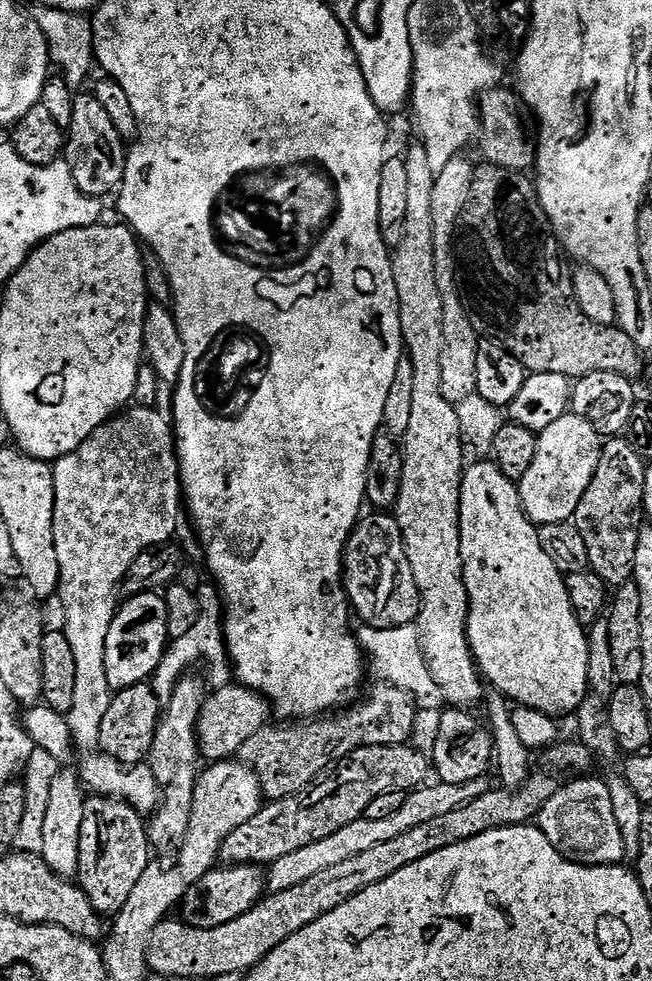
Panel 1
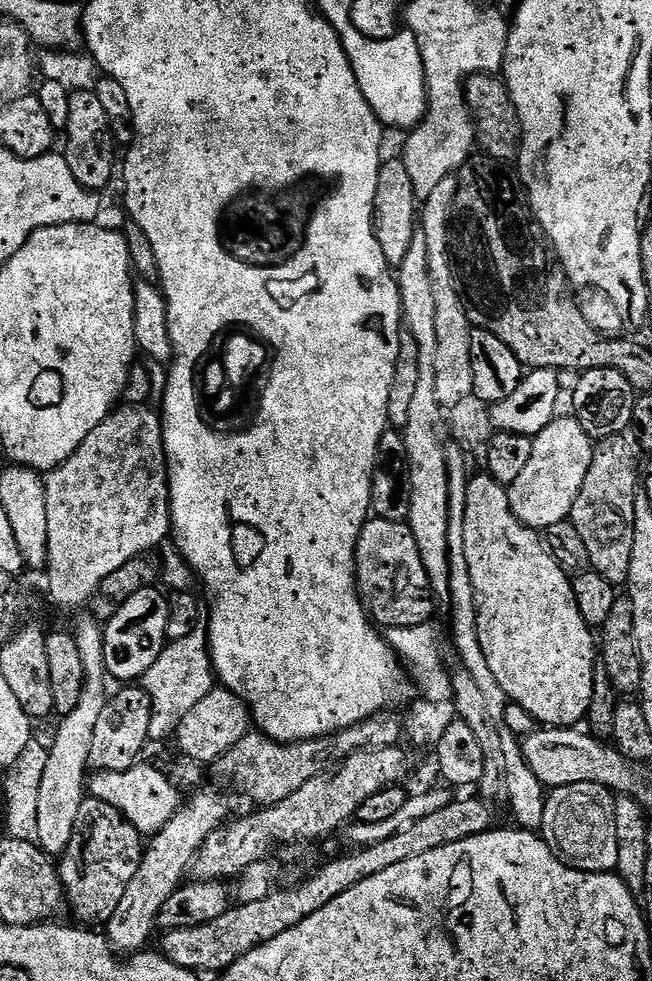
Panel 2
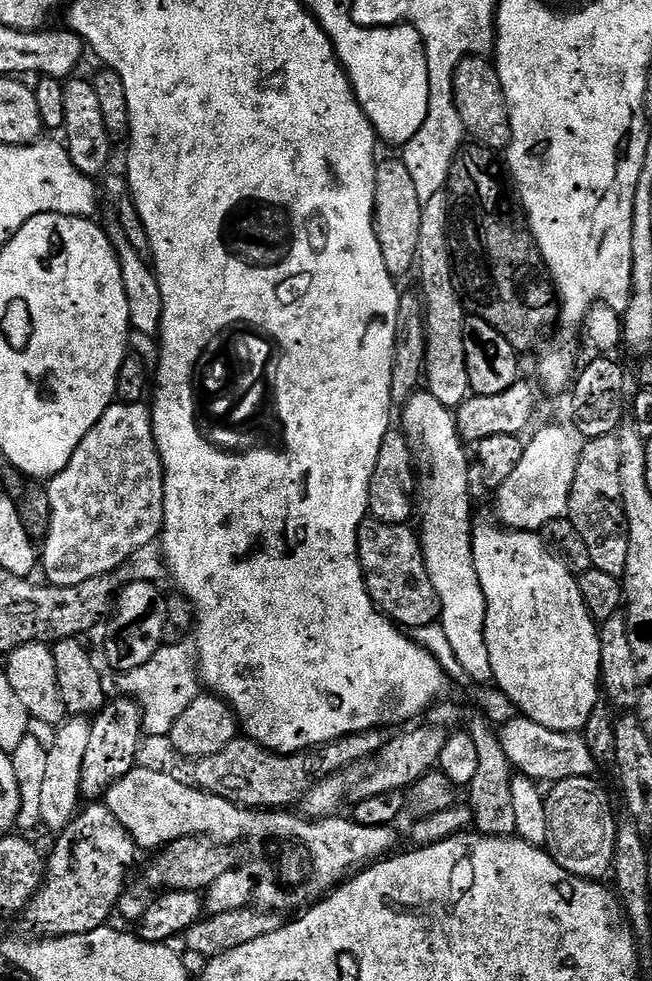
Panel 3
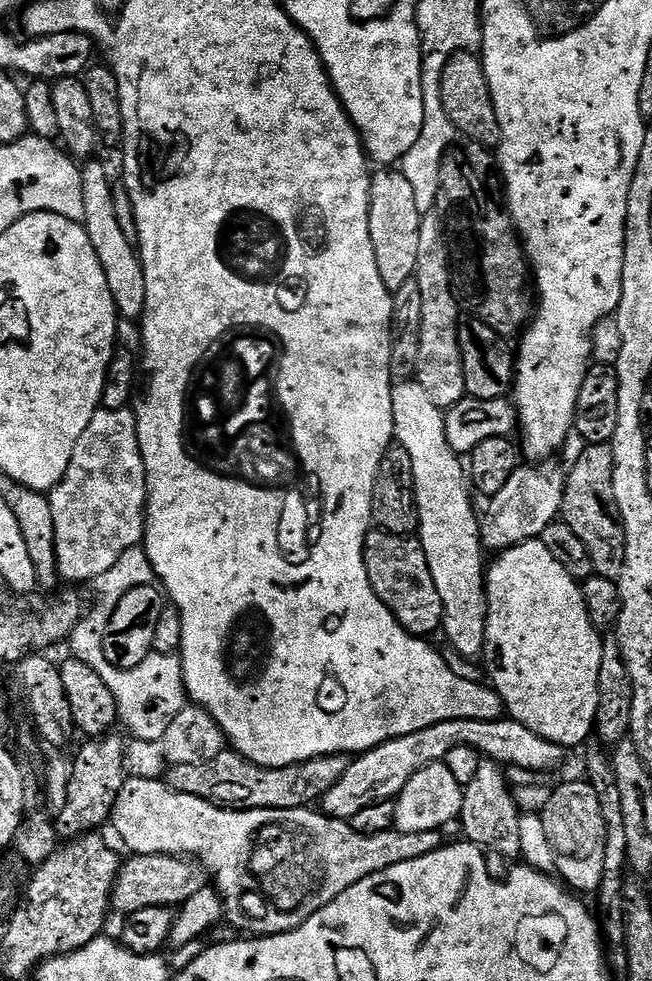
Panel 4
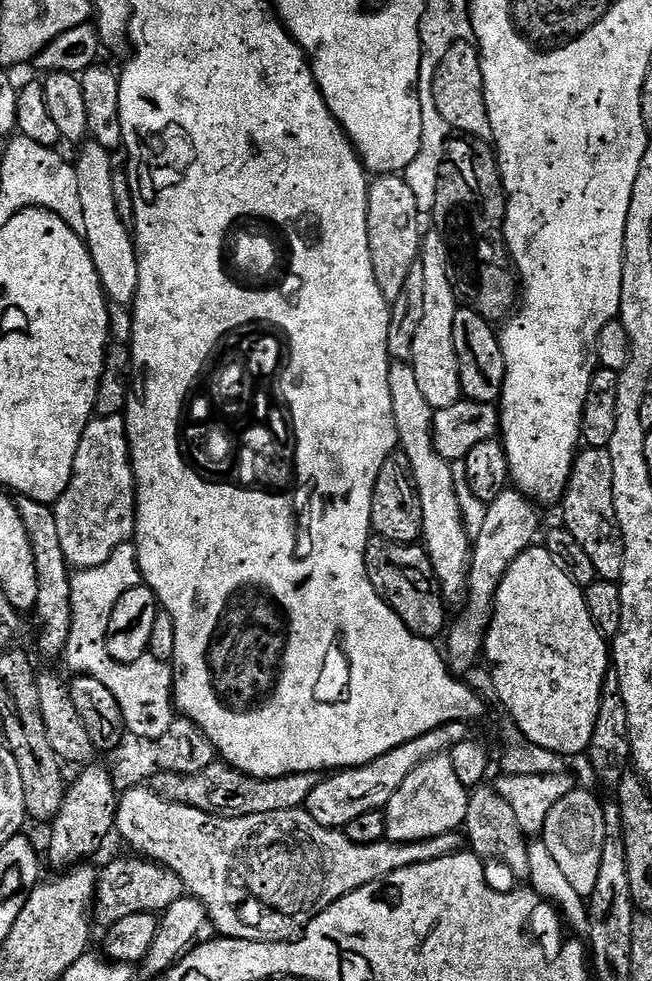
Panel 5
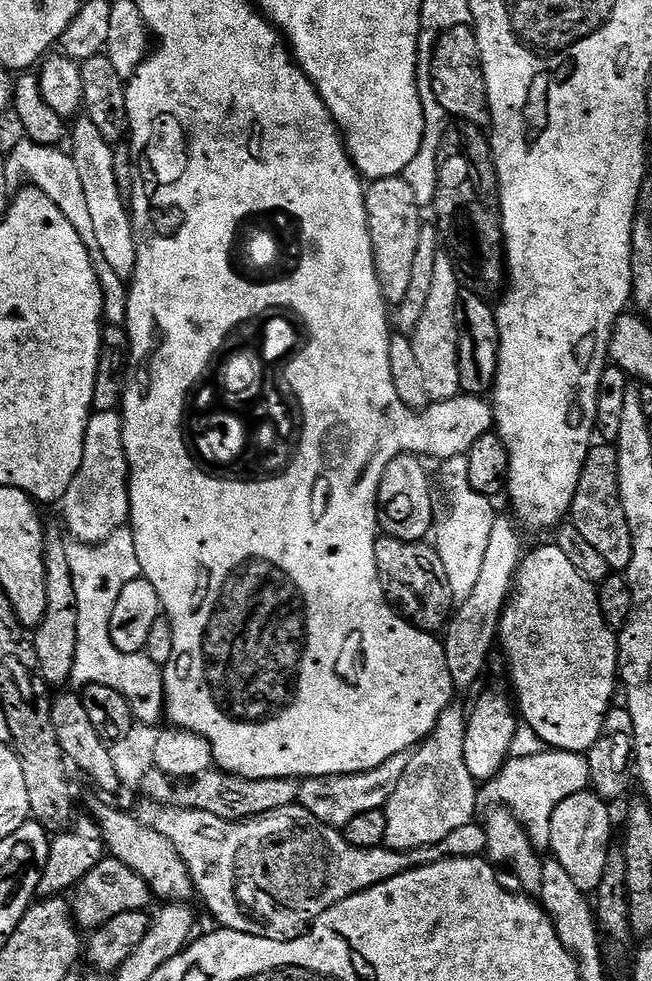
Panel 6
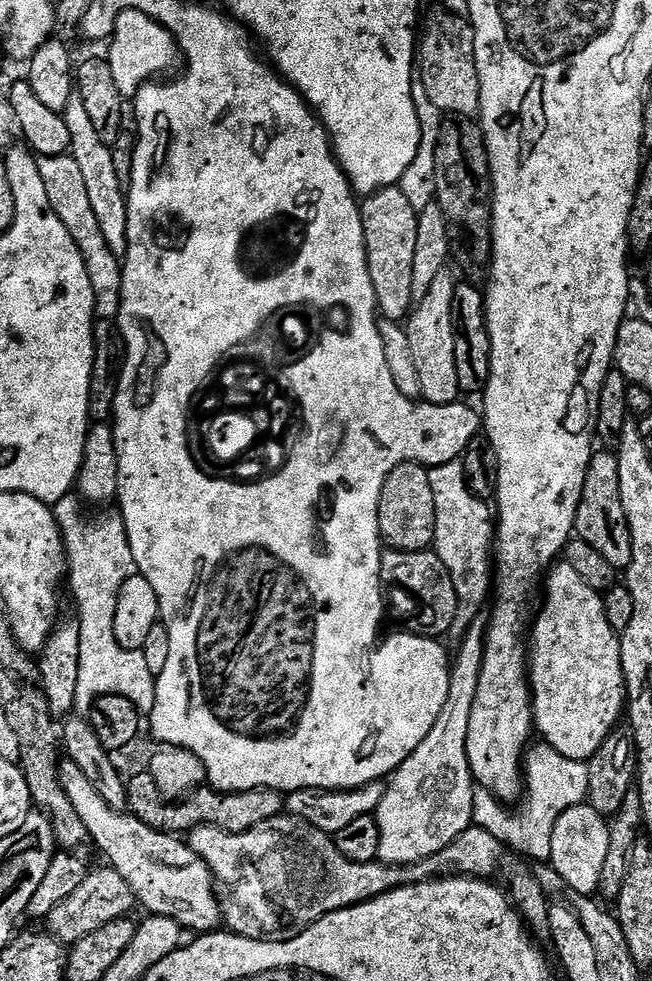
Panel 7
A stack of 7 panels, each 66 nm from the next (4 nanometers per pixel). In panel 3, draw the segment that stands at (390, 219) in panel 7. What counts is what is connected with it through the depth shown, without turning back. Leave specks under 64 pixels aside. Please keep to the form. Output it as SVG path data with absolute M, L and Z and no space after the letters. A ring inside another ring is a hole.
M381 159L376 166L376 193L374 194L374 214L372 225L382 248L382 262L393 278L401 278L416 268L418 250L418 226L420 225L420 199L414 191L414 182L406 170L403 159Z

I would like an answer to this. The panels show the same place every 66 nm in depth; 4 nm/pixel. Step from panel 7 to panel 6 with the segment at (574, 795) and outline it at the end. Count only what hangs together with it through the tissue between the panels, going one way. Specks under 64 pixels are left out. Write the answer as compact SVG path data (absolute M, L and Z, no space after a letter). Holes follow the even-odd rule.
M540 750L536 754L509 757L500 769L495 781L489 783L491 794L497 803L503 804L516 817L518 823L537 851L544 852L550 847L550 820L554 810L574 794L589 789L589 762L585 755L576 752L557 752Z

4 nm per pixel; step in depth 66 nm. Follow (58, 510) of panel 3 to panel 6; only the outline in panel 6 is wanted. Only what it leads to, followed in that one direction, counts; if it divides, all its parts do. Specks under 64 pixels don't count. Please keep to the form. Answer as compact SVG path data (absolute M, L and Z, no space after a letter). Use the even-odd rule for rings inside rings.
M119 411L93 412L88 417L82 466L62 501L67 535L77 544L101 544L129 523L128 465L124 458L124 422Z

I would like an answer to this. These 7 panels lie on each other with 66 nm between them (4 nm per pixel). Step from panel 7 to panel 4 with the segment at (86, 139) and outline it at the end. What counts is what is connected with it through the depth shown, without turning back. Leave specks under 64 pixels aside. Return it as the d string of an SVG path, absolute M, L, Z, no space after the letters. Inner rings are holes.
M96 158L89 159L83 165L80 174L82 202L86 202L86 214L82 223L90 234L90 242L94 242L94 254L98 254L98 262L102 262L102 270L106 270L106 282L110 282L110 294L114 294L117 313L125 320L139 321L144 315L146 306L144 268L140 265L137 245L130 239L125 228L119 224L118 214L114 211L113 181L108 180L107 170L98 161L99 159Z

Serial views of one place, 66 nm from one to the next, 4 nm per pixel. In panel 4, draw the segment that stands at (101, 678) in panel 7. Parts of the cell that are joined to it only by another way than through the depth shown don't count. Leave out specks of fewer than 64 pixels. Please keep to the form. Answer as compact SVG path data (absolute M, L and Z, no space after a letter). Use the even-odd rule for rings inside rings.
M137 546L126 550L106 574L102 574L97 580L91 581L90 588L96 597L85 611L84 616L74 626L70 637L72 644L71 655L77 660L86 662L90 670L94 670L110 686L110 694L116 699L116 711L122 724L125 724L132 736L137 740L163 741L166 730L170 730L170 722L182 714L185 705L155 704L152 700L180 700L188 696L187 684L184 681L184 670L176 658L149 658L138 662L133 668L116 668L106 658L104 653L104 634L108 630L108 623L122 599L125 592L134 590L143 584L156 584L156 571L150 566L150 558L145 554L143 547Z

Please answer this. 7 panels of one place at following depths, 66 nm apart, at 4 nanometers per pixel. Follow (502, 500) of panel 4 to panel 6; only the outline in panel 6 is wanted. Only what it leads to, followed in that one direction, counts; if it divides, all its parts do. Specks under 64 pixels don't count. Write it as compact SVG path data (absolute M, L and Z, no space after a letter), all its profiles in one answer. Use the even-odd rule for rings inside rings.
M497 515L494 530L490 530L486 559L482 562L482 575L478 578L470 598L466 598L466 602L459 604L453 611L451 620L442 632L446 666L450 670L453 689L456 690L472 688L479 682L480 675L488 664L488 655L491 654L492 647L495 649L498 644L500 619L508 604L508 597L512 594L512 585L522 559L521 529L517 521L511 515L508 516Z

